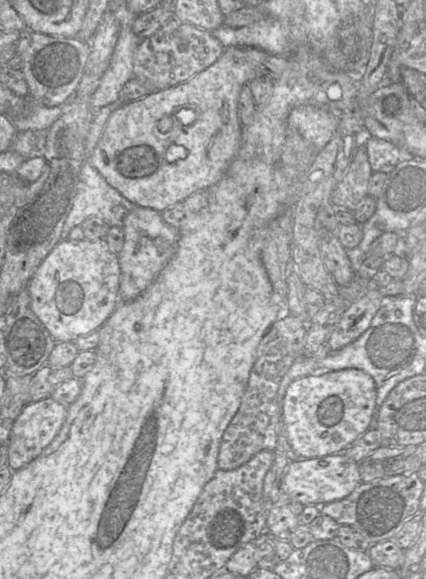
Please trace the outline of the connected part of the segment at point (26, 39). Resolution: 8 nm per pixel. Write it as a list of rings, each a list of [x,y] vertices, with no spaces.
[[[25,31],[17,42],[22,58],[22,72],[28,85],[28,98],[32,103],[54,107],[67,102],[78,86],[90,54],[90,42],[77,38],[53,36]]]

